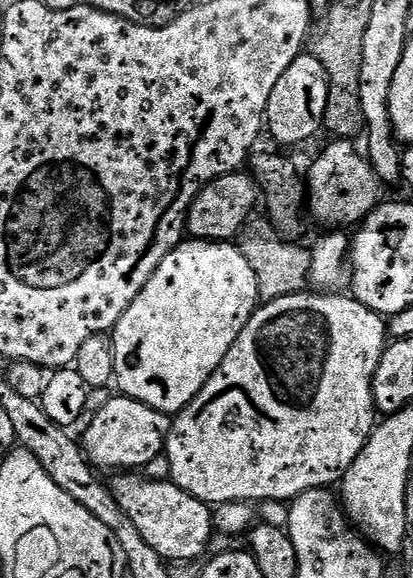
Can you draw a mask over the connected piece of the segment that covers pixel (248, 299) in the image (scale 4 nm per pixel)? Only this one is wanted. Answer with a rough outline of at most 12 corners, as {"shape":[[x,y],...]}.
{"shape":[[182,240],[111,331],[115,385],[186,409],[259,307],[236,244]]}

